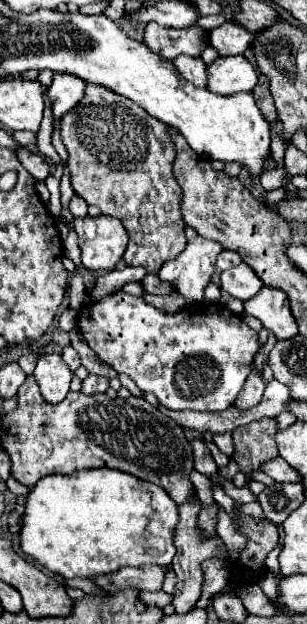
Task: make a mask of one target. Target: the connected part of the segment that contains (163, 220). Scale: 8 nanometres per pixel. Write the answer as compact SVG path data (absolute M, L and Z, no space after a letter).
M88 85L84 99L72 111L68 111L60 123L62 143L68 151L68 169L74 183L74 193L88 205L100 207L102 215L110 215L126 227L130 235L130 247L124 253L124 261L128 265L140 265L148 269L148 273L158 273L164 261L180 255L188 243L184 235L186 225L180 213L182 189L172 175L176 147L168 133L170 127L154 117L148 117L148 113L128 101L128 97L120 97L118 93L112 93L100 85Z

